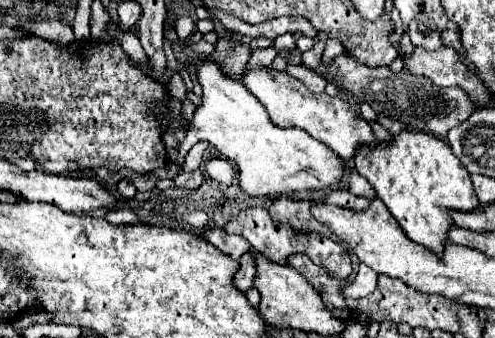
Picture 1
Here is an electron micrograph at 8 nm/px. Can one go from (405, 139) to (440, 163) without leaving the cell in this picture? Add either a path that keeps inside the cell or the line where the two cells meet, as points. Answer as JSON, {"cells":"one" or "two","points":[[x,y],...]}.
{"cells":"one","points":[[426,144],[440,160]]}

